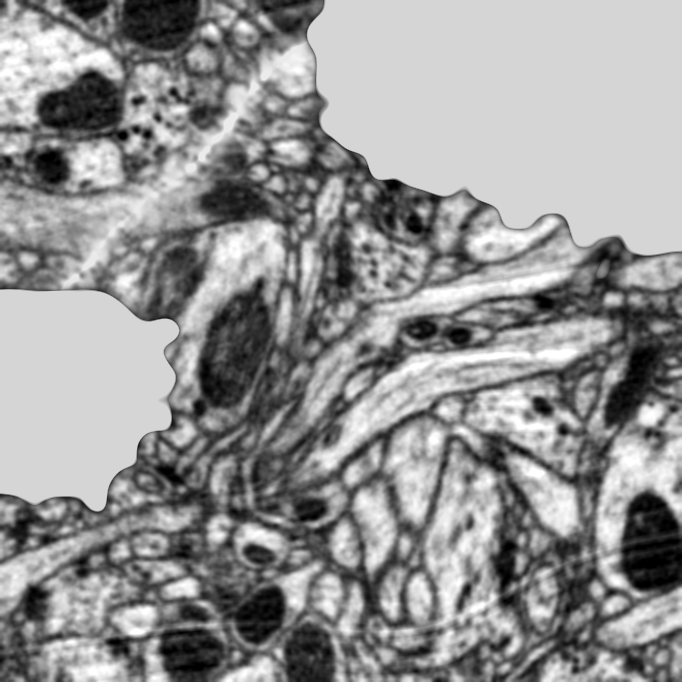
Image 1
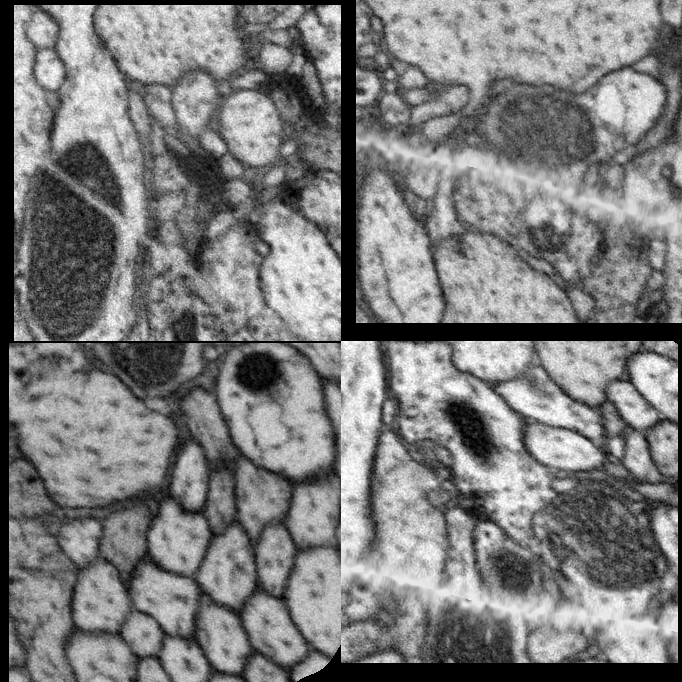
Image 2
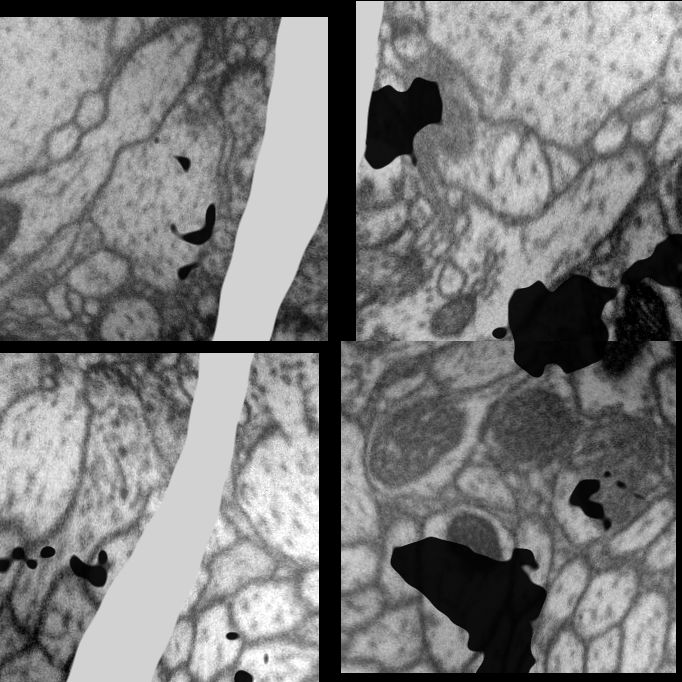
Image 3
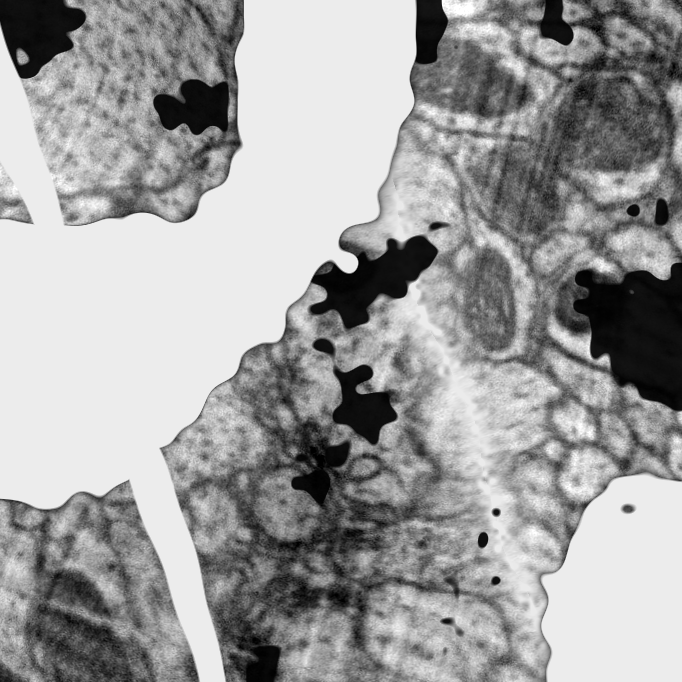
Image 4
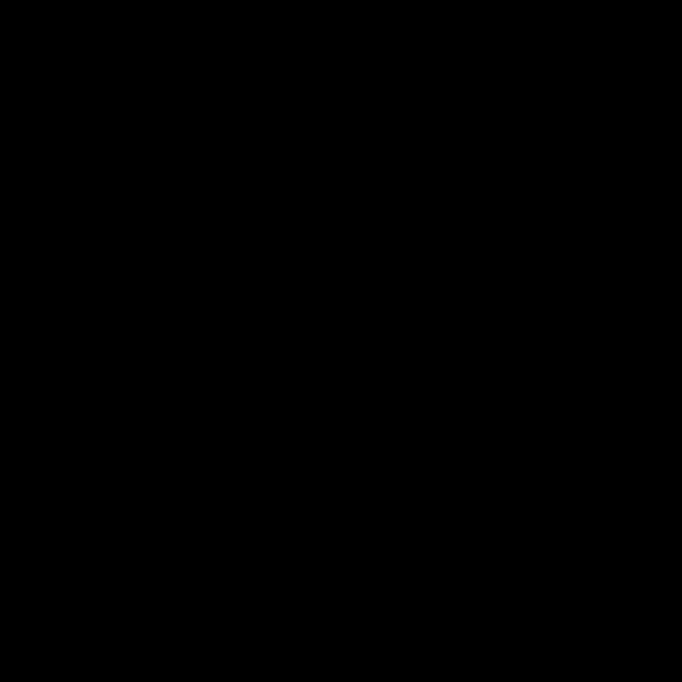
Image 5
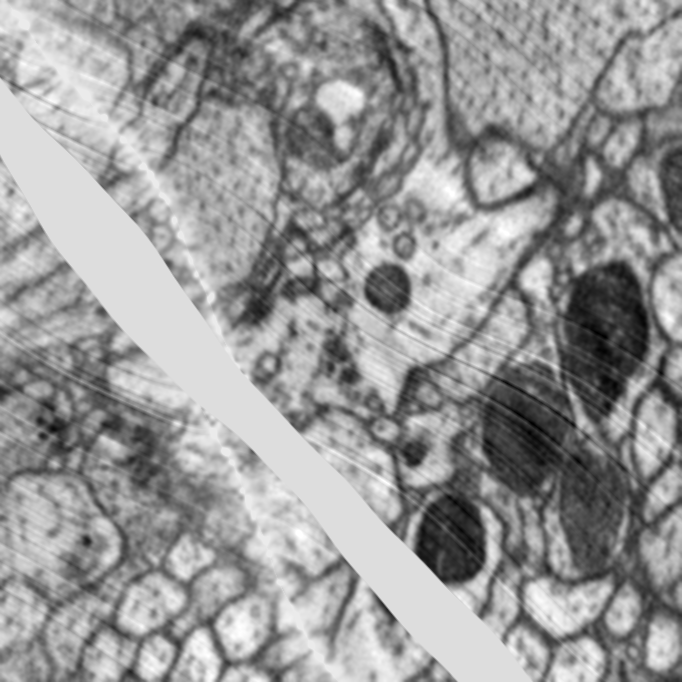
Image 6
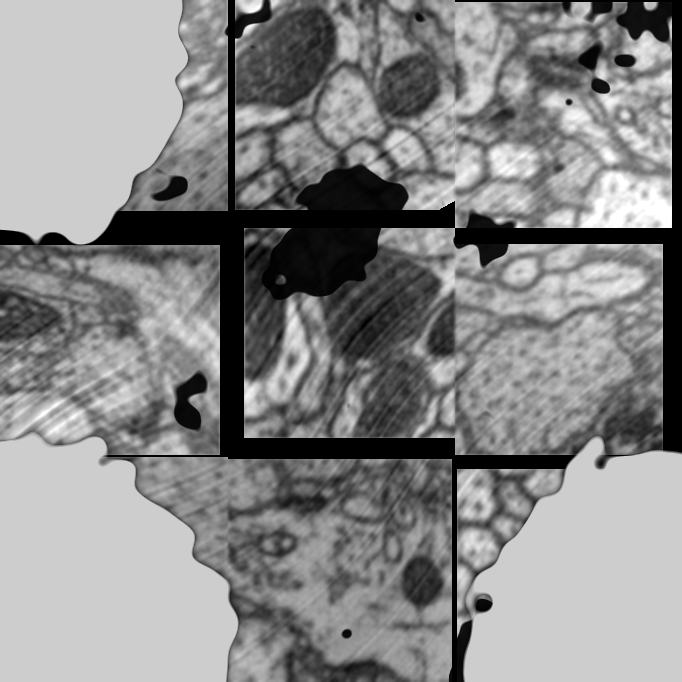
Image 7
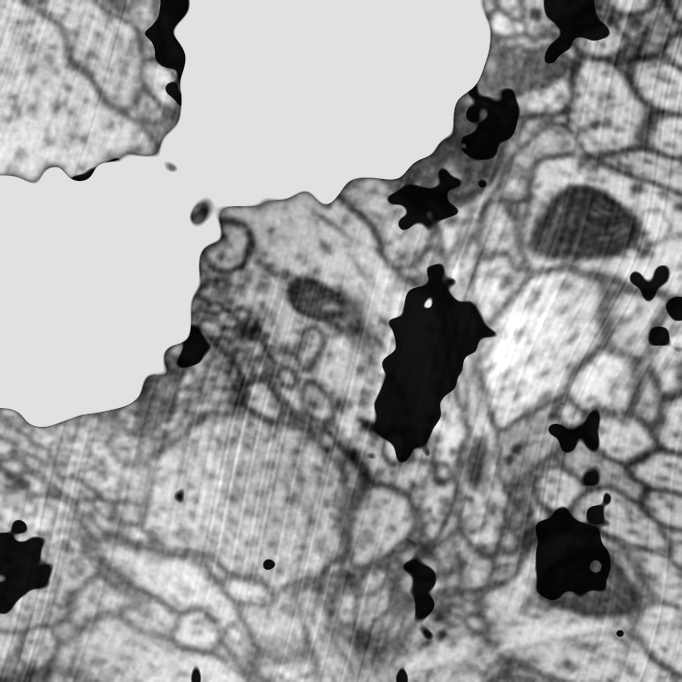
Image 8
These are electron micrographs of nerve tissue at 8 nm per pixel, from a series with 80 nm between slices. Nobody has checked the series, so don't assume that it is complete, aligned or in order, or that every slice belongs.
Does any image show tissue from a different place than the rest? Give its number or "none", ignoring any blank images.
1

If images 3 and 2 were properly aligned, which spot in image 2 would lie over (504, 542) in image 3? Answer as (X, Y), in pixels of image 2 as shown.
(284, 356)

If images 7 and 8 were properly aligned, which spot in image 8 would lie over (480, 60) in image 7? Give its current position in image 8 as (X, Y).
(521, 581)

